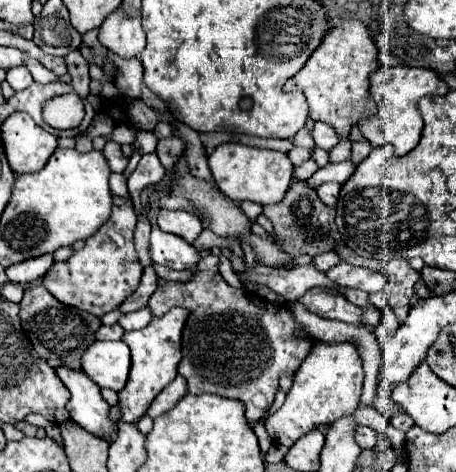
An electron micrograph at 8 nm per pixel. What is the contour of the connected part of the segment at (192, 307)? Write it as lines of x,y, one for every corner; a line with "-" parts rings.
204,256
198,264
198,274
190,282
168,282
166,288
158,288
150,302
150,310
154,316
166,314
174,306
182,306
190,310
188,322
182,334
182,362
178,366
178,374
186,378
190,394
218,394
224,398
234,398
244,402
246,420
250,424
258,422
264,412
272,406
274,394
278,392
278,382
282,374
294,374
298,366
304,362
308,352
312,350
312,336
306,332
302,324
298,324
292,316
292,310
286,304
272,304
262,300
256,294
236,290
228,286
218,274
218,258

